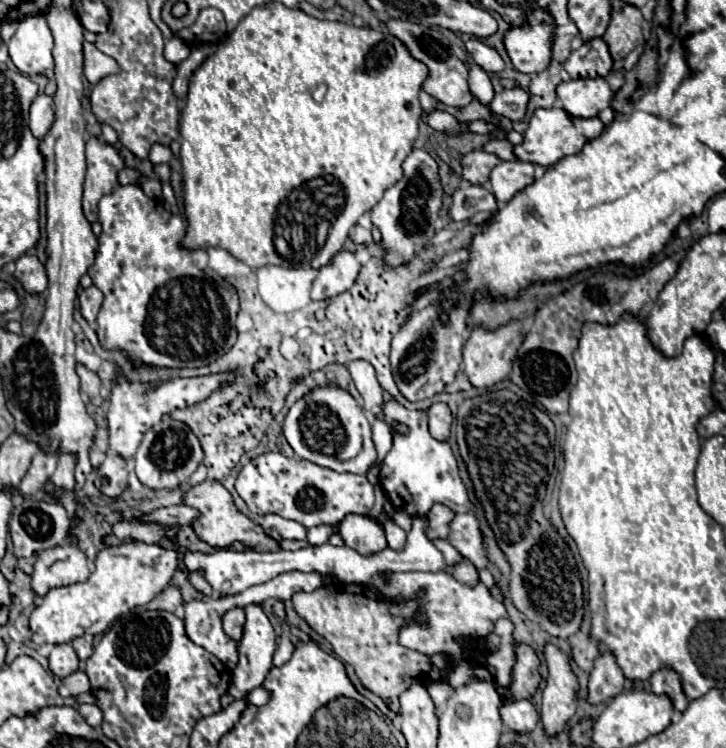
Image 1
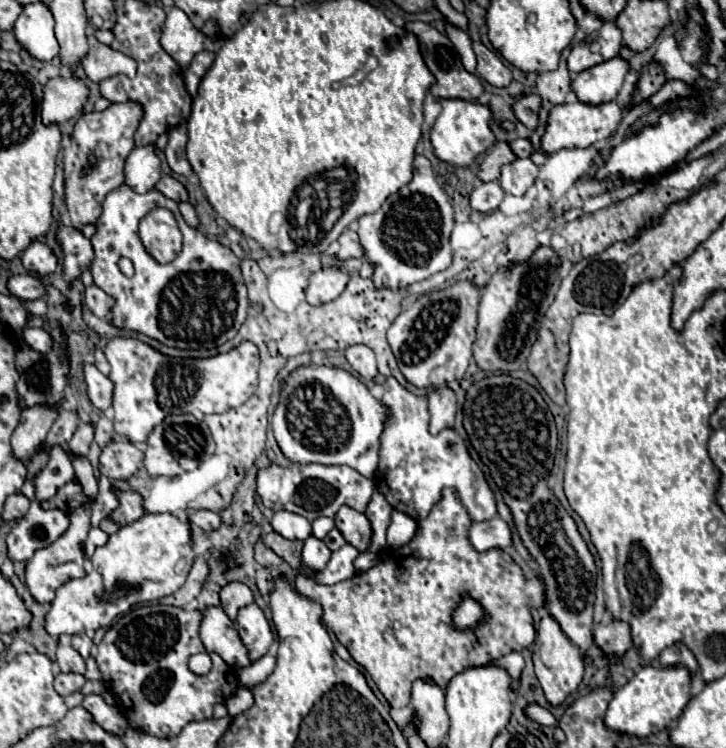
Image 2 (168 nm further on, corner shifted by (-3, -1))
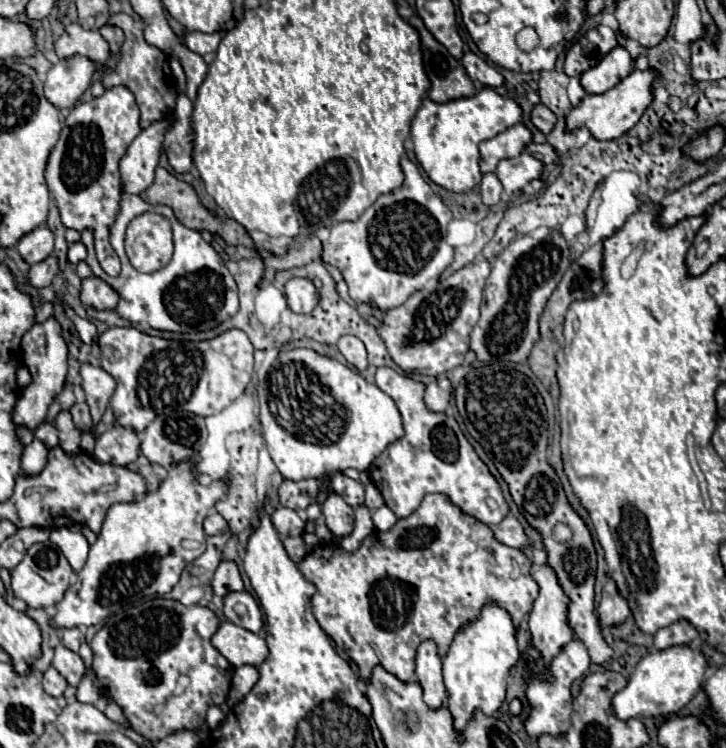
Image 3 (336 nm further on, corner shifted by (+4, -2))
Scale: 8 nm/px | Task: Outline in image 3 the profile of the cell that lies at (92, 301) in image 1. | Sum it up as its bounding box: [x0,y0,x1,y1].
[80,278,116,310]

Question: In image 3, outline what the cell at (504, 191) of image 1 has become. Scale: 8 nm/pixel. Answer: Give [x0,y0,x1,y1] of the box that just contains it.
[496,152,542,194]

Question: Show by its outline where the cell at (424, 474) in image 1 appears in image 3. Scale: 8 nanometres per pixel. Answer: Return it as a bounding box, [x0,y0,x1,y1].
[368,368,508,526]

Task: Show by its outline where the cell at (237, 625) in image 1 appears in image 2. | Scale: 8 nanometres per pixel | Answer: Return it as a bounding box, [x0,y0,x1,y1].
[219,583,253,619]

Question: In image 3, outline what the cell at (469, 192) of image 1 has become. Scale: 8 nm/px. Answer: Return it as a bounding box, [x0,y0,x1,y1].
[480,174,502,206]

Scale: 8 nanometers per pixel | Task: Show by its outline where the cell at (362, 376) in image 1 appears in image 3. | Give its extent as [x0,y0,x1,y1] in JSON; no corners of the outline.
[338,336,368,372]

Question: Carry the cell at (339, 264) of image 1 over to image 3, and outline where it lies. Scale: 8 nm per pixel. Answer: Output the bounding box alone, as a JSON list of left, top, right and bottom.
[284,278,320,314]

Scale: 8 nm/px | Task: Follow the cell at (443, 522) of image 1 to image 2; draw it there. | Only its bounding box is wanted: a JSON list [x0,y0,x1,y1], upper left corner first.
[295,489,547,709]

